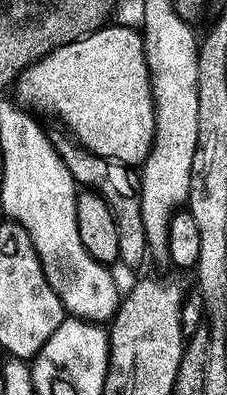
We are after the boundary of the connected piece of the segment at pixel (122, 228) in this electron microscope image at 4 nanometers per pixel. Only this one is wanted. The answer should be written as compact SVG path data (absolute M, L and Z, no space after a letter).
M60 122L48 125L47 133L55 152L63 160L67 170L74 176L78 185L98 192L107 202L111 210L111 218L115 218L115 230L119 234L119 260L125 264L141 264L149 252L147 234L143 226L143 210L141 209L141 178L136 171L126 165L106 160L104 156L95 154L83 147L73 133Z

